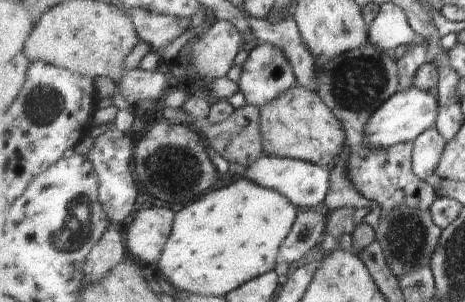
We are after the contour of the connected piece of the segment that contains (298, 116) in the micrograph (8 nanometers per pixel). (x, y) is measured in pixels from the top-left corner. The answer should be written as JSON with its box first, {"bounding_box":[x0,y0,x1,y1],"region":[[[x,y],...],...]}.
{"bounding_box":[261,84,348,169],"region":[[[297,84],[272,103],[262,106],[261,110],[264,152],[267,155],[303,159],[327,169],[345,148],[348,134],[344,122],[318,90]]]}

